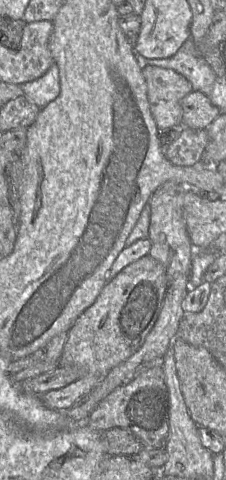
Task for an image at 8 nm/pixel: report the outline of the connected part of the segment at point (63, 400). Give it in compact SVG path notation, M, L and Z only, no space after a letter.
M87 375L61 389L49 391L40 398L47 408L65 411L89 393L102 379L103 375Z

